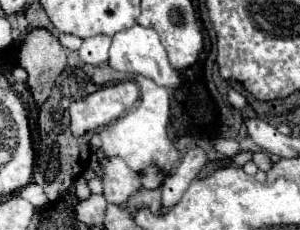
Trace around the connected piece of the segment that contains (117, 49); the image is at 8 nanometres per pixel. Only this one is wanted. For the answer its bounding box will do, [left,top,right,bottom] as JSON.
[109,25,181,89]

